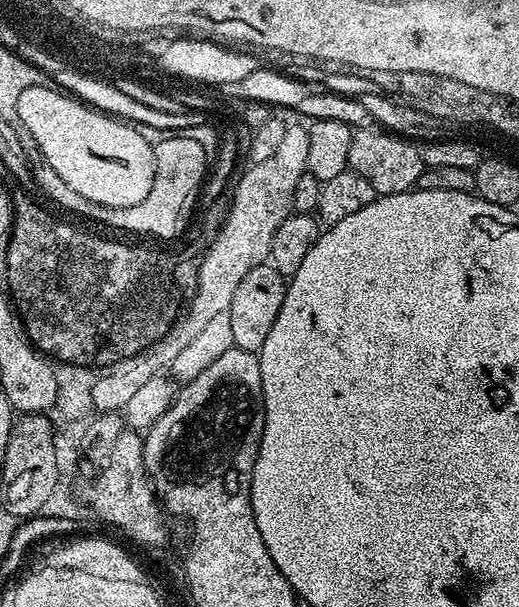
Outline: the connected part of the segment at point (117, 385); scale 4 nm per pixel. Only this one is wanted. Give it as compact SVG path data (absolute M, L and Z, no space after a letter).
M289 123L279 145L276 156L260 164L259 168L253 168L252 172L245 176L244 182L240 185L240 191L232 194L232 205L228 211L228 217L224 219L224 225L220 227L220 231L216 233L204 252L204 257L200 259L198 286L194 290L194 298L188 303L180 319L173 324L167 334L158 338L158 342L146 346L146 350L130 358L122 358L122 362L109 364L106 370L99 373L100 381L91 385L92 400L97 413L120 412L126 408L128 401L137 389L141 388L141 385L144 385L150 378L165 375L171 369L174 358L182 354L182 349L190 346L190 342L194 342L194 338L198 338L198 334L206 330L206 326L217 314L228 311L230 298L234 298L234 290L238 290L238 282L242 282L242 278L246 278L246 274L250 274L254 266L265 263L269 259L270 246L274 242L274 230L278 230L278 226L282 226L282 222L286 222L286 218L292 215L294 186L298 186L298 178L302 178L302 174L308 171L306 153L310 150L310 134L307 127L303 123L301 125Z

